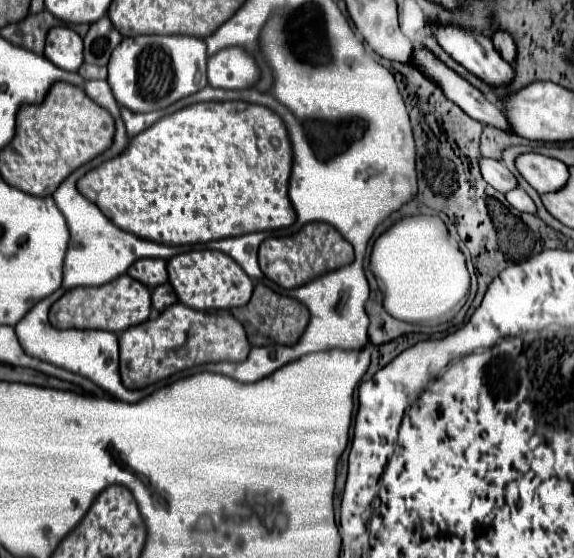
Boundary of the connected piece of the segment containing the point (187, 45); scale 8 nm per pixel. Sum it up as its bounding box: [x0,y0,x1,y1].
[109,36,207,112]

